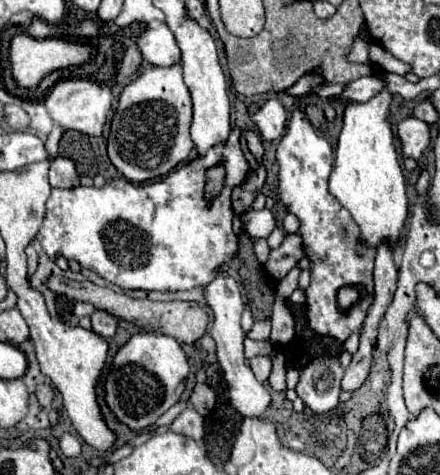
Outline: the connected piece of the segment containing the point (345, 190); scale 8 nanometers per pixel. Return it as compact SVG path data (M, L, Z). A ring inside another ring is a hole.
M387 90L365 104L345 104L343 128L335 152L335 168L329 178L329 192L359 224L361 242L367 246L379 246L381 242L395 244L407 218L405 178L393 144L389 106L391 94Z

